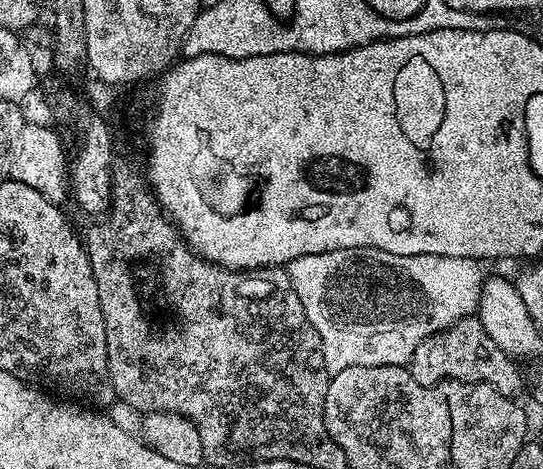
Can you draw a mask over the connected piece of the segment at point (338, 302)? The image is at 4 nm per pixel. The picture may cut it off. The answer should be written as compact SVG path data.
M348 248L347 250L331 250L323 254L307 254L300 256L287 265L289 281L299 294L299 302L303 302L303 310L315 326L319 338L323 342L323 358L329 373L347 370L347 366L395 366L396 364L408 365L410 358L415 354L415 346L423 342L427 337L434 336L436 332L443 332L466 316L476 313L477 303L481 297L481 288L485 285L486 277L481 276L482 265L472 258L451 258L439 254L415 254L414 256L400 256L399 254L387 254L387 250L375 250L374 248Z

